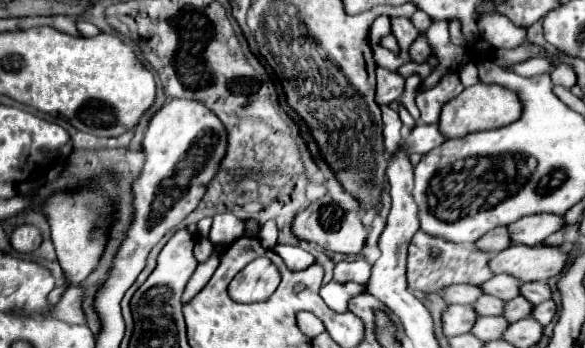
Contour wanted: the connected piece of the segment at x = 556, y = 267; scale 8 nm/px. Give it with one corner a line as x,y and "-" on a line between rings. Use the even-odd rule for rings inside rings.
511,245
509,249
493,255
489,267
495,273
517,275
521,281
547,281
551,277
559,277
569,265
569,253
559,247
549,245

